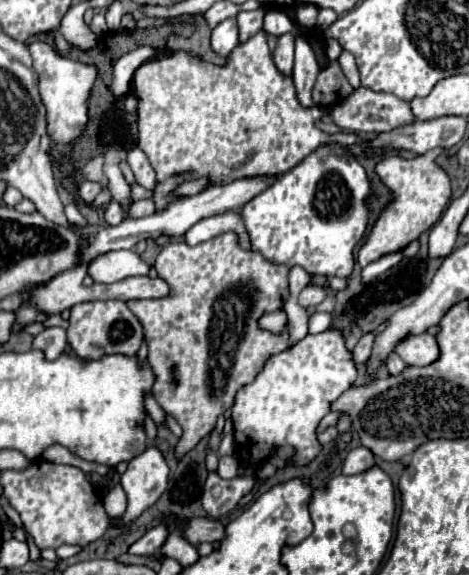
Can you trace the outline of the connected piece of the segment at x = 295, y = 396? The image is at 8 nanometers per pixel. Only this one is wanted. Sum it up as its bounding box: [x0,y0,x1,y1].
[231,327,357,467]

